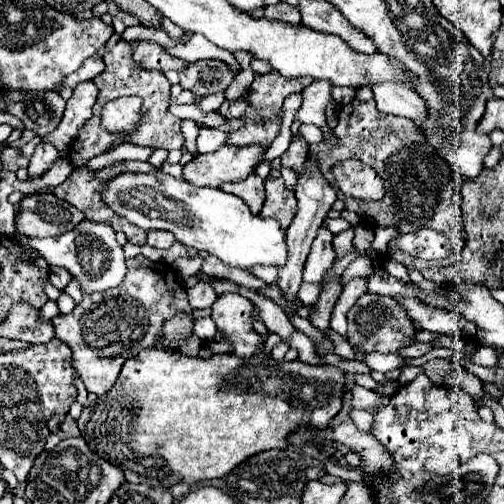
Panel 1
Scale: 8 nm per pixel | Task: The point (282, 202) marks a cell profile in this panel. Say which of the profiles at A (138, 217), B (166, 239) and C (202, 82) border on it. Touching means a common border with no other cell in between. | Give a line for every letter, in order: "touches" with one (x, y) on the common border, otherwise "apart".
A: touches (273, 219)
B: apart
C: apart

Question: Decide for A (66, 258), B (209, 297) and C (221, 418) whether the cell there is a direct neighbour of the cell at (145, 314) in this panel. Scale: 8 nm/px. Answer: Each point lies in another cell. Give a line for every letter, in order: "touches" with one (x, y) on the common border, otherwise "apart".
A: touches (112, 288)
B: touches (188, 300)
C: touches (123, 365)

